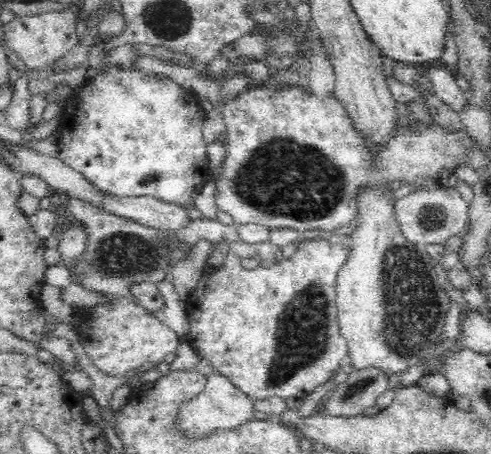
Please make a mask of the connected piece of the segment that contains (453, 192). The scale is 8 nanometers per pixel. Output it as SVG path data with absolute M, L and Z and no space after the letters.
M456 187L416 190L396 201L394 218L398 219L402 234L410 242L421 247L427 244L443 244L464 228L469 219L469 205Z

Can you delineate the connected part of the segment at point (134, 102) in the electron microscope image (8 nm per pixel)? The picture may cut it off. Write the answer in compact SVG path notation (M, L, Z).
M112 66L106 72L87 79L82 90L76 94L76 98L66 102L59 119L59 129L62 138L59 158L66 162L67 166L82 174L84 179L96 189L105 192L105 194L113 194L118 197L151 196L166 203L189 207L204 184L213 178L213 169L210 167L210 161L208 160L208 144L204 141L204 135L202 135L202 128L204 128L207 114L201 109L197 95L174 83L166 75L134 71L131 67Z

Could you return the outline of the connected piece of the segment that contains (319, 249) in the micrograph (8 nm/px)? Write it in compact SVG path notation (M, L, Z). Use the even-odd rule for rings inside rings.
M313 234L308 235L308 241L307 236L301 239L296 247L291 257L269 267L260 263L252 270L246 270L241 258L229 250L223 267L205 266L202 278L185 301L190 321L185 341L193 345L201 358L210 360L214 373L228 377L249 398L303 398L340 370L341 358L349 354L338 322L336 286L338 272L350 254L350 244L330 243L327 235Z

